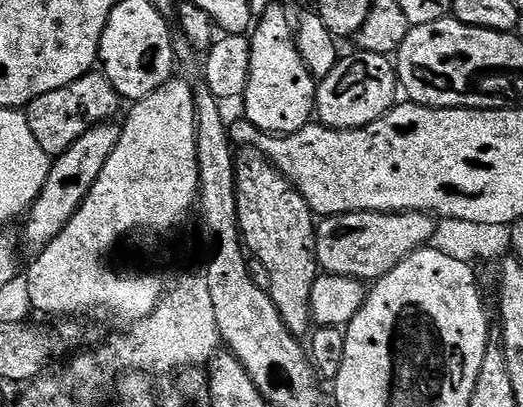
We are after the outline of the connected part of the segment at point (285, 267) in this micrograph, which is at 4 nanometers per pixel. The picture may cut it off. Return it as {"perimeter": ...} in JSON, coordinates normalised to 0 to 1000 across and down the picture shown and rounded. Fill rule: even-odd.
{"perimeter":[[[539,440],[528,455],[451,455],[451,494],[455,560],[470,612],[484,627],[491,649],[509,668],[511,683],[516,688],[512,713],[522,732],[541,794],[553,811],[554,821],[568,833],[581,833],[593,803],[597,806],[595,759],[591,752],[598,695],[593,686],[610,681],[612,658],[606,636],[606,550],[604,531],[591,504],[579,489],[579,479],[564,464],[564,450],[553,440]]]}

